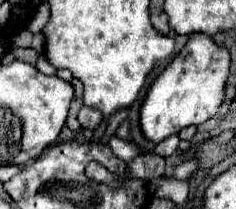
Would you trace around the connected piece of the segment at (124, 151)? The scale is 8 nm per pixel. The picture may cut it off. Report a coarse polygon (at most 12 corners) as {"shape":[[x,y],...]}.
{"shape":[[115,135],[109,146],[121,160],[133,160],[139,154],[133,144]]}

